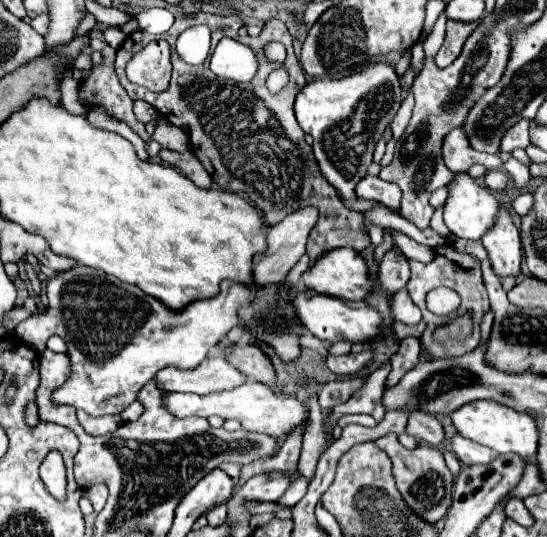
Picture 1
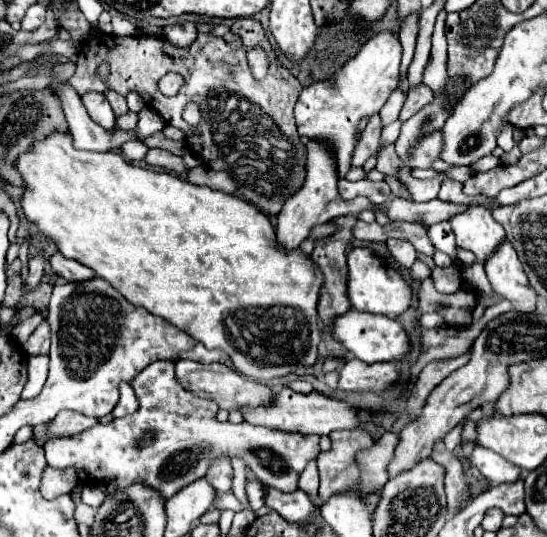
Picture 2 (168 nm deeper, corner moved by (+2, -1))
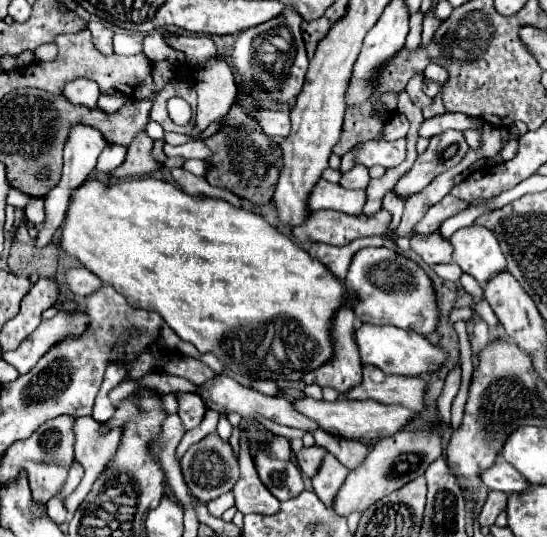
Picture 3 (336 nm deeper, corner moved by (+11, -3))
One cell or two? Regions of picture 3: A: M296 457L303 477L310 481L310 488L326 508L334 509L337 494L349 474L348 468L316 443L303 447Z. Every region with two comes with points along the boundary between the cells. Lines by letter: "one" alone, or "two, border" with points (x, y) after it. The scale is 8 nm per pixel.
A: two, border (327, 452), (316, 473), (309, 480)

